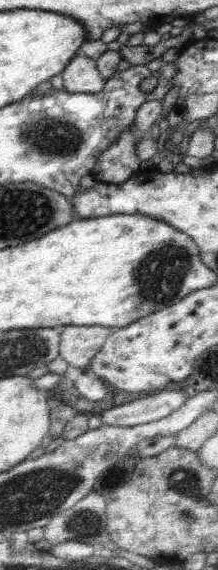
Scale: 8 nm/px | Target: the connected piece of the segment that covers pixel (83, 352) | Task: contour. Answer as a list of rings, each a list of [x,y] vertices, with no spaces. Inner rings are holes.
[[[66,325],[60,333],[59,356],[66,364],[82,369],[103,345],[111,327]]]

